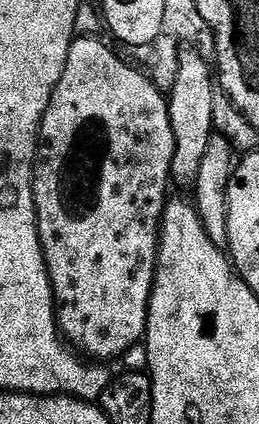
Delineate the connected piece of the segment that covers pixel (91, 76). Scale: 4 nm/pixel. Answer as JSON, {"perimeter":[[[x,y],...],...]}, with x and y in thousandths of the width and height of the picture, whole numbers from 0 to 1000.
{"perimeter":[[[297,87],[278,94],[255,163],[239,163],[239,182],[224,191],[224,200],[193,229],[193,248],[162,276],[154,342],[124,408],[139,528],[154,552],[154,575],[170,590],[170,613],[193,644],[201,686],[216,693],[216,757],[266,811],[355,851],[417,851],[402,847],[479,837],[537,800],[544,807],[560,797],[571,776],[571,722],[587,698],[587,665],[602,651],[602,608],[618,594],[618,524],[633,517],[633,493],[656,476],[649,432],[668,429],[672,304],[660,302],[649,233],[637,217],[629,224],[618,217],[629,212],[591,196],[552,165],[529,163],[506,146],[494,149],[475,149],[386,92]]]}

